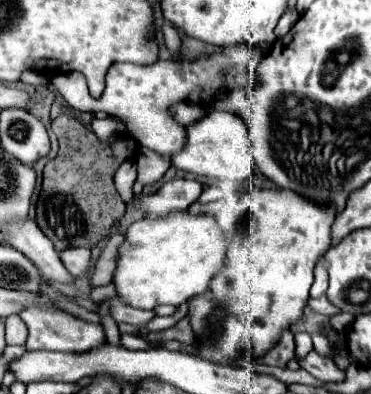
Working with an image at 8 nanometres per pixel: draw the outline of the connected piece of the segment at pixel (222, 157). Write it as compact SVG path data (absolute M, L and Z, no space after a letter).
M224 111L206 113L202 119L186 127L184 149L176 151L176 155L168 155L168 161L170 161L170 167L176 167L188 173L216 177L216 179L246 181L254 171L254 159L248 149L246 123L232 113L224 113Z

